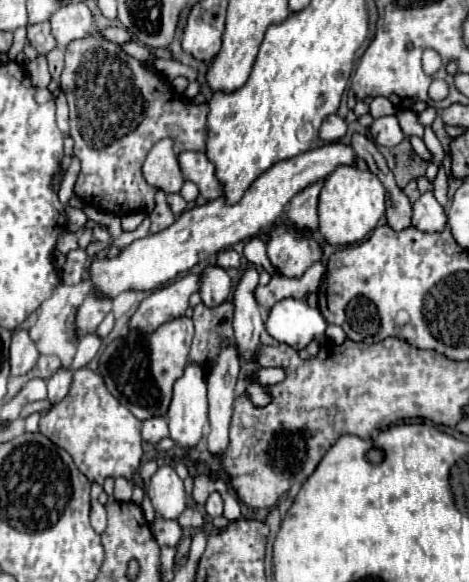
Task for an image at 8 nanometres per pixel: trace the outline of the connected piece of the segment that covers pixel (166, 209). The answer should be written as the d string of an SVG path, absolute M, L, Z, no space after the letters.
M157 191L155 201L157 201L157 205L155 205L155 209L151 211L151 233L157 233L157 231L167 229L167 227L173 223L173 219L175 219L171 207L169 207L167 201L161 197L161 191Z

